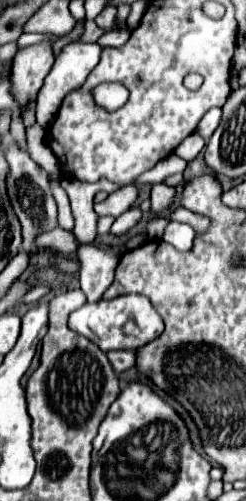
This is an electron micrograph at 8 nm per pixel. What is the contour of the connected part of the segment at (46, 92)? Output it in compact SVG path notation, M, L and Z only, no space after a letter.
M74 41L70 45L66 45L60 55L56 57L56 63L52 67L52 71L46 75L44 79L44 85L42 89L38 91L38 107L36 107L36 121L46 129L50 127L50 119L54 119L56 111L58 111L58 103L62 103L62 99L80 89L86 81L86 77L90 75L92 67L98 65L100 61L100 53L102 53L102 47L98 43L82 43L82 41Z

